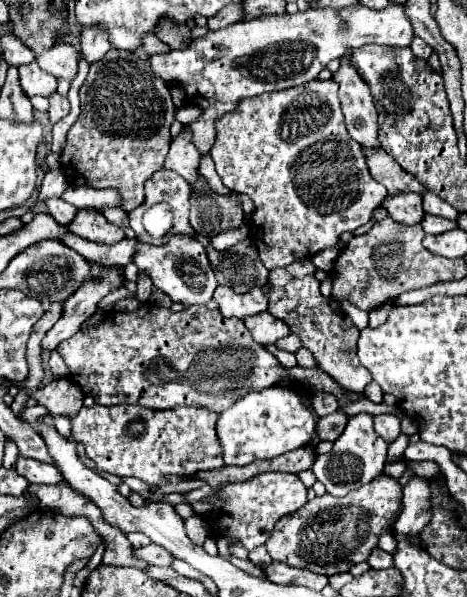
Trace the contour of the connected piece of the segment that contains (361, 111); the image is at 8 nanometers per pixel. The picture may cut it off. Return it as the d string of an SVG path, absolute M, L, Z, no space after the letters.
M350 53L340 59L342 65L332 77L340 85L338 97L342 101L346 127L352 139L358 141L364 149L378 149L378 113L368 85L360 79L358 71L348 65L348 57Z

